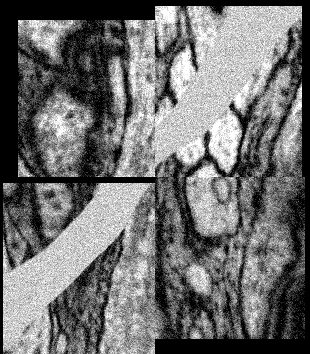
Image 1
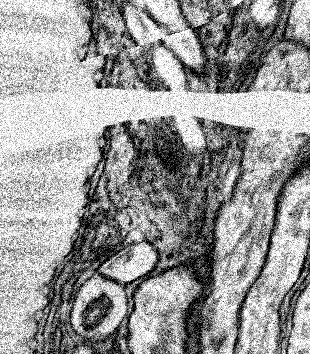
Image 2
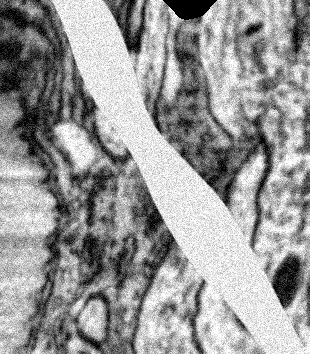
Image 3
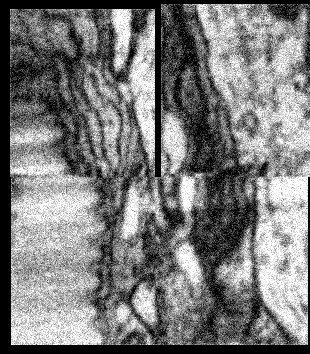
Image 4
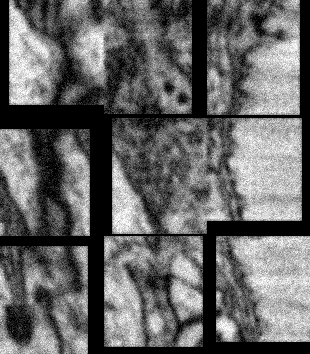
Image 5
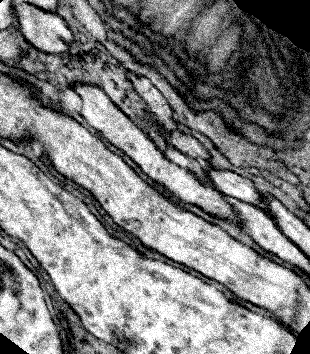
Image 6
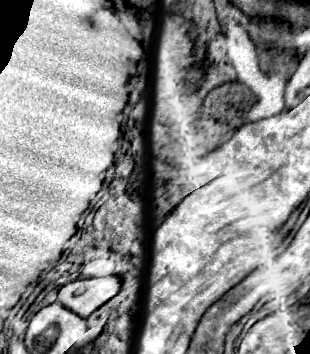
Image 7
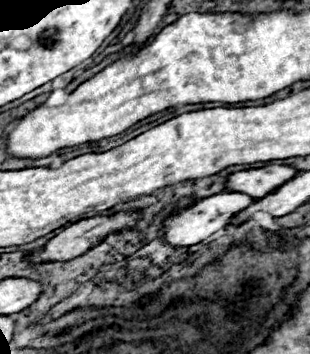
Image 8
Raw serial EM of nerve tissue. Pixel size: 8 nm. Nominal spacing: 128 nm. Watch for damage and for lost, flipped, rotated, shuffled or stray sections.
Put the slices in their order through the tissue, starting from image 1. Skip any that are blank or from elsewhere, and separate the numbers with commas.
1, 8, 6, 4, 3, 5, 7, 2

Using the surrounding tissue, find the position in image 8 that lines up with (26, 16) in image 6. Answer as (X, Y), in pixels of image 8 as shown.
(2, 298)

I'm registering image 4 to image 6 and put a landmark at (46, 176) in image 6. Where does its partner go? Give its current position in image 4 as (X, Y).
(254, 221)

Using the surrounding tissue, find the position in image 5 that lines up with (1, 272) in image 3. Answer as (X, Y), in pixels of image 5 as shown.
(281, 243)

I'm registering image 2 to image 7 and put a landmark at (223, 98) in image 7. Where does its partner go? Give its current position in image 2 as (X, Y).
(234, 40)

